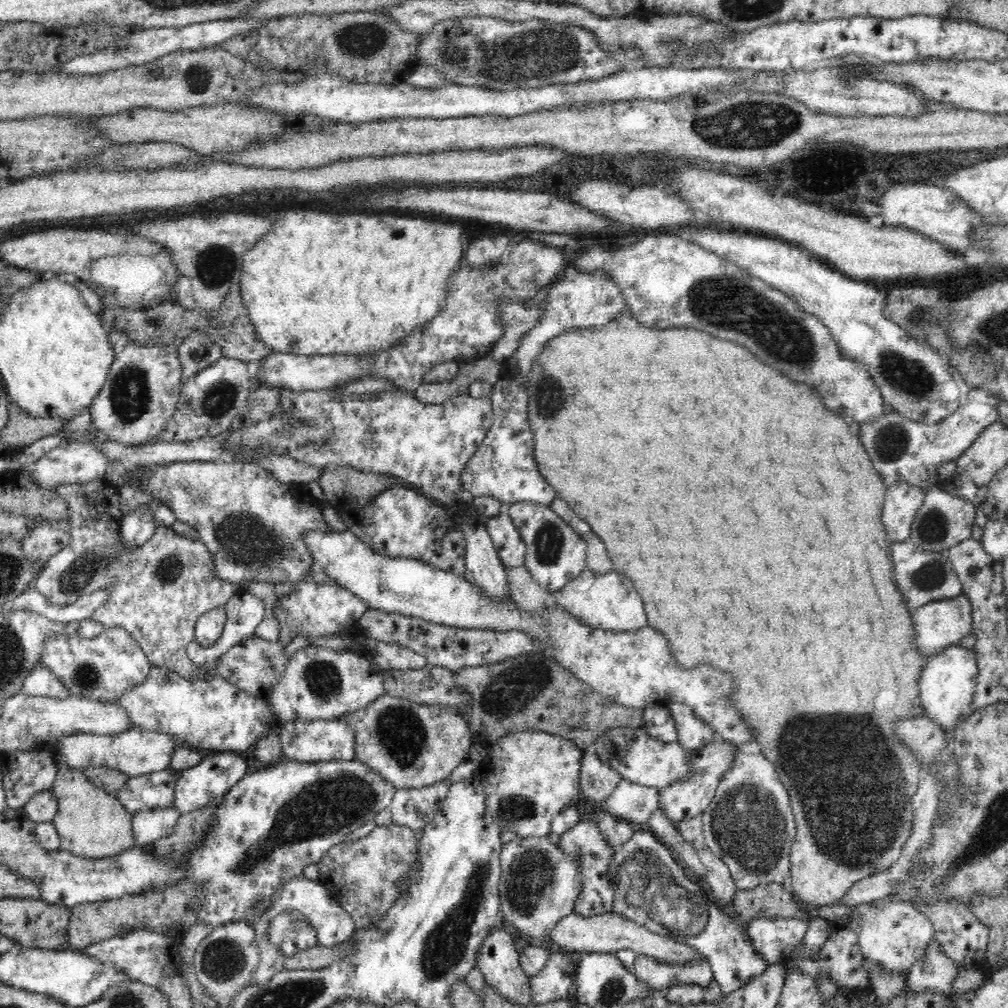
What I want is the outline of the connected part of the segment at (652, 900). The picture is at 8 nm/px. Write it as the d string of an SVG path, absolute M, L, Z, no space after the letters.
M638 831L637 833L634 842L617 848L619 853L616 854L614 864L615 874L627 885L627 892L622 892L615 898L615 906L618 911L620 908L632 910L632 914L624 914L622 911L622 916L634 922L644 923L650 930L670 936L670 939L684 943L708 958L713 970L713 978L720 983L723 994L742 988L754 977L763 976L772 962L768 962L768 959L756 950L746 927L742 926L738 920L734 920L726 910L722 910L720 902L718 904L714 898L708 898L708 894L696 882L688 879L688 868L684 869L684 866L676 861L676 854L672 854L672 850L660 843L652 832Z

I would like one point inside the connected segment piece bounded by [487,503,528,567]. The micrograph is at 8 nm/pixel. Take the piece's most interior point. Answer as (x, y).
(510, 543)

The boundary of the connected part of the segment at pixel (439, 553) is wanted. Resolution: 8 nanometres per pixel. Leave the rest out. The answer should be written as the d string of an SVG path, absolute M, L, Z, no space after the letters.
M460 530L446 533L429 562L436 568L452 572L452 574L465 572L464 537L461 536Z

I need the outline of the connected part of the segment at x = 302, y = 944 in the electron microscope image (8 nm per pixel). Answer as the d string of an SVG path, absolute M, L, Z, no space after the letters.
M280 914L272 920L271 939L283 947L284 954L290 956L300 950L317 944L314 928L302 914Z

